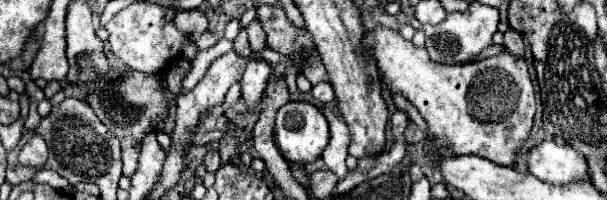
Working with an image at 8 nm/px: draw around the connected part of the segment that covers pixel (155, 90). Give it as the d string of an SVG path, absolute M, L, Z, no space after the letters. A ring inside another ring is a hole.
M128 70L128 72L120 74L110 86L88 92L84 96L84 102L96 112L96 116L106 124L106 128L110 132L114 132L116 138L120 140L122 162L124 162L122 174L130 178L136 172L138 156L140 156L140 144L142 144L144 136L148 136L148 132L156 132L158 124L168 118L170 98L166 94L162 80L158 80L158 76L152 76L152 74Z

